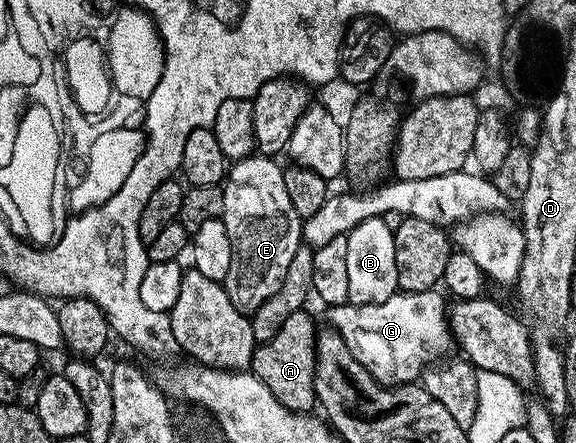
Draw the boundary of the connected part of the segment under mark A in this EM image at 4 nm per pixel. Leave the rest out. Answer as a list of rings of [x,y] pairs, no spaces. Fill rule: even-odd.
[[[307,309],[294,312],[286,319],[286,324],[270,340],[257,345],[252,357],[251,373],[255,374],[272,395],[288,410],[295,414],[308,414],[311,406],[317,405],[314,388],[314,368],[316,367],[316,335],[318,325],[308,315]]]

